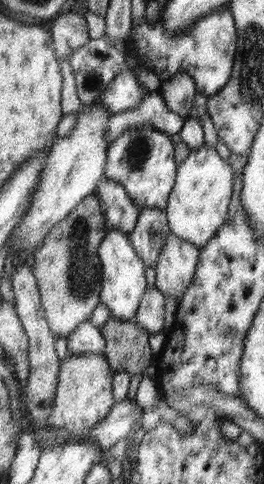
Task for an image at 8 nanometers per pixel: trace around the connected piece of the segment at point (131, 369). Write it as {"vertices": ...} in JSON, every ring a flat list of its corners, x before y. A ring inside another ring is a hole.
{"vertices":[[112,317,101,330,106,338,107,345,104,354,114,372,128,372,132,376,141,374,156,357,155,354,152,354,150,341,148,341,150,333,143,327,140,327,134,320,122,321,121,319]]}

